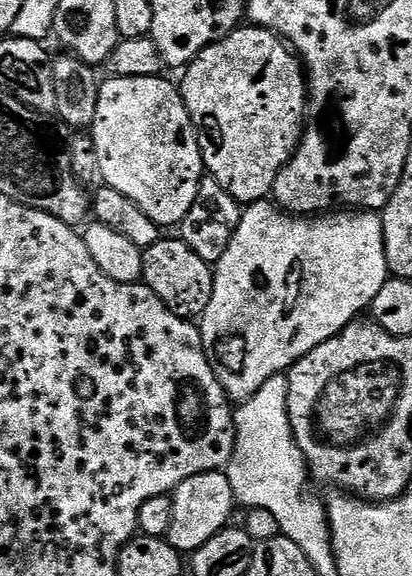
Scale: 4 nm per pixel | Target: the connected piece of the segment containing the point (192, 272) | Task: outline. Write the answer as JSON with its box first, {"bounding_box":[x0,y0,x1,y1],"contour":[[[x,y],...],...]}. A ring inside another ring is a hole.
{"bounding_box":[143,238,214,320],"contour":[[[158,238],[143,251],[143,282],[179,317],[192,320],[207,309],[213,292],[214,268],[180,239]]]}

